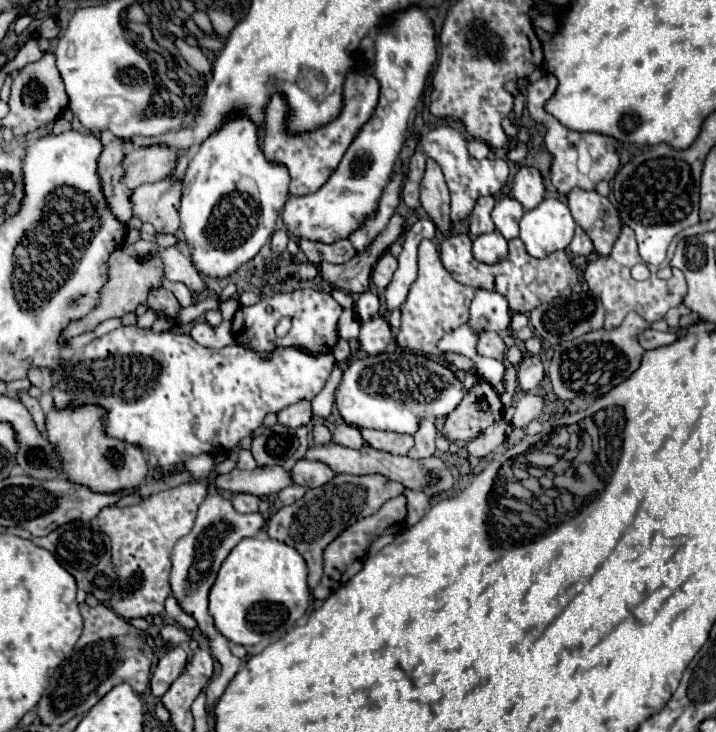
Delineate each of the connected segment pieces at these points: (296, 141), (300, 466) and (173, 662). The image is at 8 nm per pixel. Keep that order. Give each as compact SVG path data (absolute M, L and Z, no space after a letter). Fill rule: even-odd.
M353 68L349 70L345 84L343 84L343 108L339 116L333 118L329 124L323 124L315 130L291 134L287 128L287 118L291 114L287 96L283 92L273 92L269 96L269 104L265 108L263 152L265 156L269 156L269 160L281 162L289 168L289 174L291 174L289 192L291 194L303 196L303 194L315 192L329 180L331 172L337 168L345 150L349 148L353 136L373 114L373 108L377 106L377 98L379 98L379 80L373 74L361 74L359 70Z
M299 460L295 466L289 470L291 478L295 484L305 486L305 488L317 488L327 484L335 474L327 464L321 462L311 462L311 460Z
M181 646L171 648L157 664L153 676L151 676L151 694L161 698L171 684L183 674L187 664L187 652Z

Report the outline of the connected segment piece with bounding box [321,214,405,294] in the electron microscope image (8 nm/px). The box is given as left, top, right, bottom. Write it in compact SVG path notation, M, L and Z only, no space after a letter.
M395 214L389 220L387 228L381 234L377 234L377 238L365 250L357 252L349 262L345 262L341 266L335 266L331 262L323 262L321 264L323 278L327 282L335 284L341 290L355 292L355 294L365 292L367 286L369 286L369 274L371 274L373 264L389 248L389 244L393 244L401 236L403 222L405 222L403 216L401 214Z

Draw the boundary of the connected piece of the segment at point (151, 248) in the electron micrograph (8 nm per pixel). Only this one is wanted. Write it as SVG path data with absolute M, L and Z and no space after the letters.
M137 242L137 244L123 244L121 248L117 248L117 252L113 252L113 256L109 258L109 282L105 284L103 292L101 292L101 306L95 308L89 316L85 316L83 320L73 322L65 336L79 336L87 330L93 330L97 324L101 324L107 318L121 318L129 312L133 312L139 304L147 302L147 296L151 290L155 288L163 288L163 262L161 262L161 254L163 248L157 242Z

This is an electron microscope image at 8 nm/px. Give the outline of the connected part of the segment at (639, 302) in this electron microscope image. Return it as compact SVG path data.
M621 226L621 234L619 238L615 240L613 244L613 252L607 254L607 256L597 256L595 260L591 260L585 268L585 280L589 284L589 290L597 292L603 300L603 306L605 306L605 330L613 330L621 324L621 320L627 316L627 312L637 312L641 318L645 318L647 322L655 322L655 320L661 320L669 308L673 306L679 306L683 302L683 296L685 296L685 278L681 274L681 270L677 268L671 268L671 278L659 278L657 272L661 268L665 268L669 264L669 260L673 258L673 252L675 252L675 246L677 246L677 240L673 240L669 244L669 250L667 250L667 260L659 266L651 266L651 278L645 280L645 282L637 282L631 278L631 272L629 268L637 262L641 262L641 256L637 252L637 240L635 240L635 234L629 226Z

